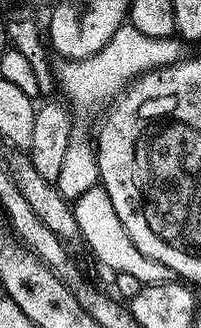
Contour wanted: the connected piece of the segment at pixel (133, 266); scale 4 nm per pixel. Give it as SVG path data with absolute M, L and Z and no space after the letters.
M95 187L83 194L73 204L75 222L81 231L80 239L85 240L87 247L93 251L93 256L105 268L110 268L113 274L132 274L143 282L169 282L174 279L173 271L163 262L155 262L155 258L147 258L143 250L135 246L129 237L130 229L119 222L119 214L115 214L115 206L111 206L111 198L103 187Z

